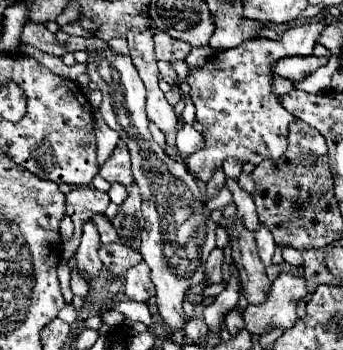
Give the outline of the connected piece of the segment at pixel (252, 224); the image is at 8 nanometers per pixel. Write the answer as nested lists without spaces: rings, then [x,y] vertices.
[[[227,179],[227,187],[233,195],[233,201],[237,205],[237,219],[249,229],[249,231],[257,231],[259,227],[259,219],[257,219],[257,211],[255,211],[255,203],[253,197],[239,187],[237,179]]]

